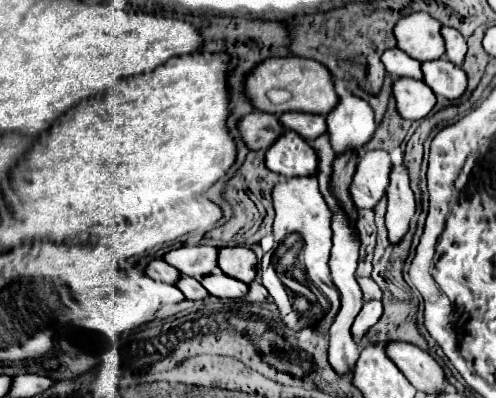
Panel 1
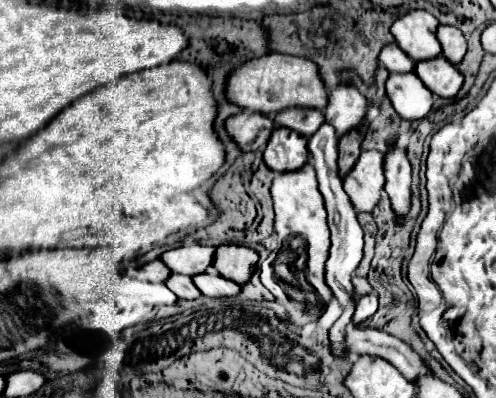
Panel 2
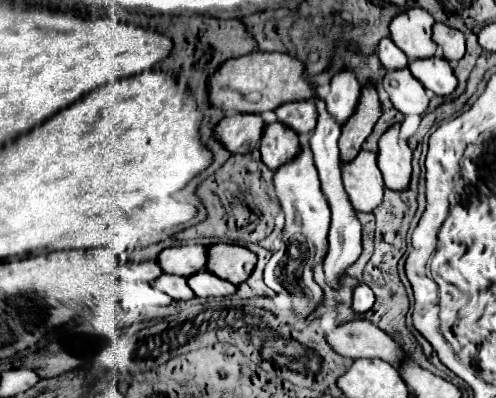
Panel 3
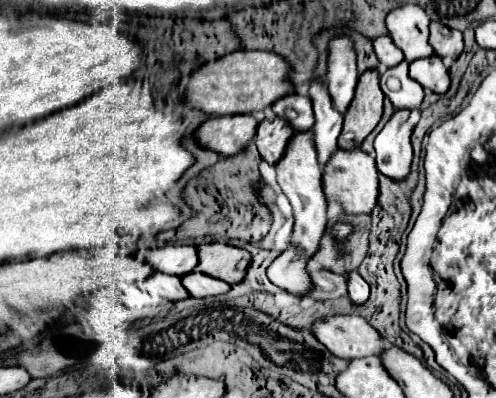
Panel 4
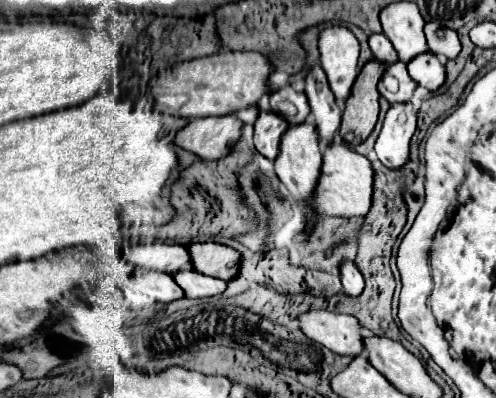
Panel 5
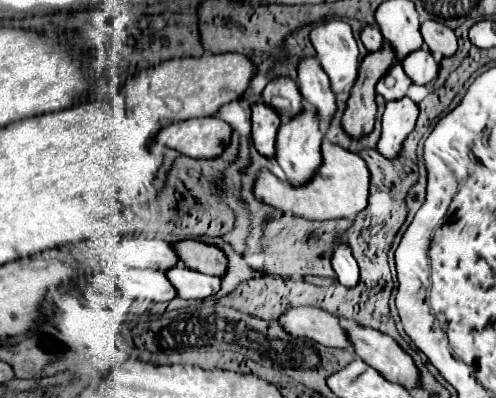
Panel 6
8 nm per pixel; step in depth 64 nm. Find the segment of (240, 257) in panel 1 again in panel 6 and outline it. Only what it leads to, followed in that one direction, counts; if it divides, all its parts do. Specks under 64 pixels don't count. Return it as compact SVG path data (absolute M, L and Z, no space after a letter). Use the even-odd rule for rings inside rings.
M190 240L190 244L176 244L174 248L180 260L186 262L186 266L192 270L210 276L224 276L228 270L228 258L218 246Z

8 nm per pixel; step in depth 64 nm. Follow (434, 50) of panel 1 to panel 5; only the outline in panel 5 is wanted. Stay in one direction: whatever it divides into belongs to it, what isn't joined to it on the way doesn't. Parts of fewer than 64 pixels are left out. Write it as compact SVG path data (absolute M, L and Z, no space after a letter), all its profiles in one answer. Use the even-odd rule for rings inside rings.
M396 2L380 12L380 22L384 34L396 48L402 62L408 62L424 52L428 52L424 36L424 18L412 2Z

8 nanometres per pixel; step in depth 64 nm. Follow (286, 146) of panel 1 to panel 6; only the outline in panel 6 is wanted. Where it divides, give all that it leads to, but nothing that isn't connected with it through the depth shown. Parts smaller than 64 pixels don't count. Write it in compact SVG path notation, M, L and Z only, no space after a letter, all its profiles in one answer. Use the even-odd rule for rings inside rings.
M264 102L252 106L252 142L266 158L274 158L276 154L276 132L280 124L280 116L272 106Z

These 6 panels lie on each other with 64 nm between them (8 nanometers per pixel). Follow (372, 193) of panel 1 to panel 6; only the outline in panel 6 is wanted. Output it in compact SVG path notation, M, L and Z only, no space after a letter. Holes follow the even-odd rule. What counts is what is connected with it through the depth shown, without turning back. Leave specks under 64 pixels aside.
M330 140L322 142L322 166L316 176L302 188L292 188L284 180L270 172L260 172L254 186L256 198L278 208L280 212L292 212L308 220L332 220L332 218L354 218L368 206L370 194L370 170L360 154L354 154Z

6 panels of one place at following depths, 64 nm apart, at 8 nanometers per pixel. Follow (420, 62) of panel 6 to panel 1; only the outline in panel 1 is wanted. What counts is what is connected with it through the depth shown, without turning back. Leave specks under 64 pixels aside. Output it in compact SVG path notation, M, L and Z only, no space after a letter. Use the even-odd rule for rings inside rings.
M448 60L426 62L422 64L422 72L424 72L424 82L432 88L436 96L458 100L466 92L466 82L468 82L466 72Z

